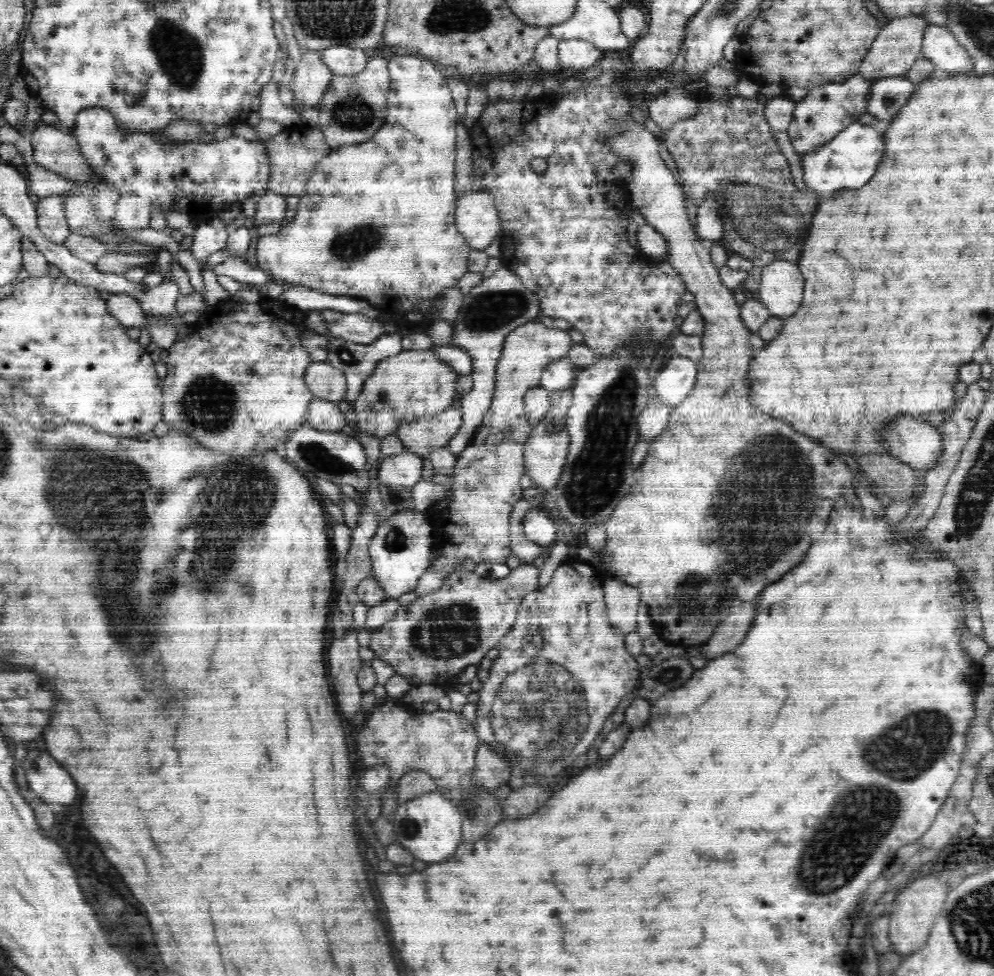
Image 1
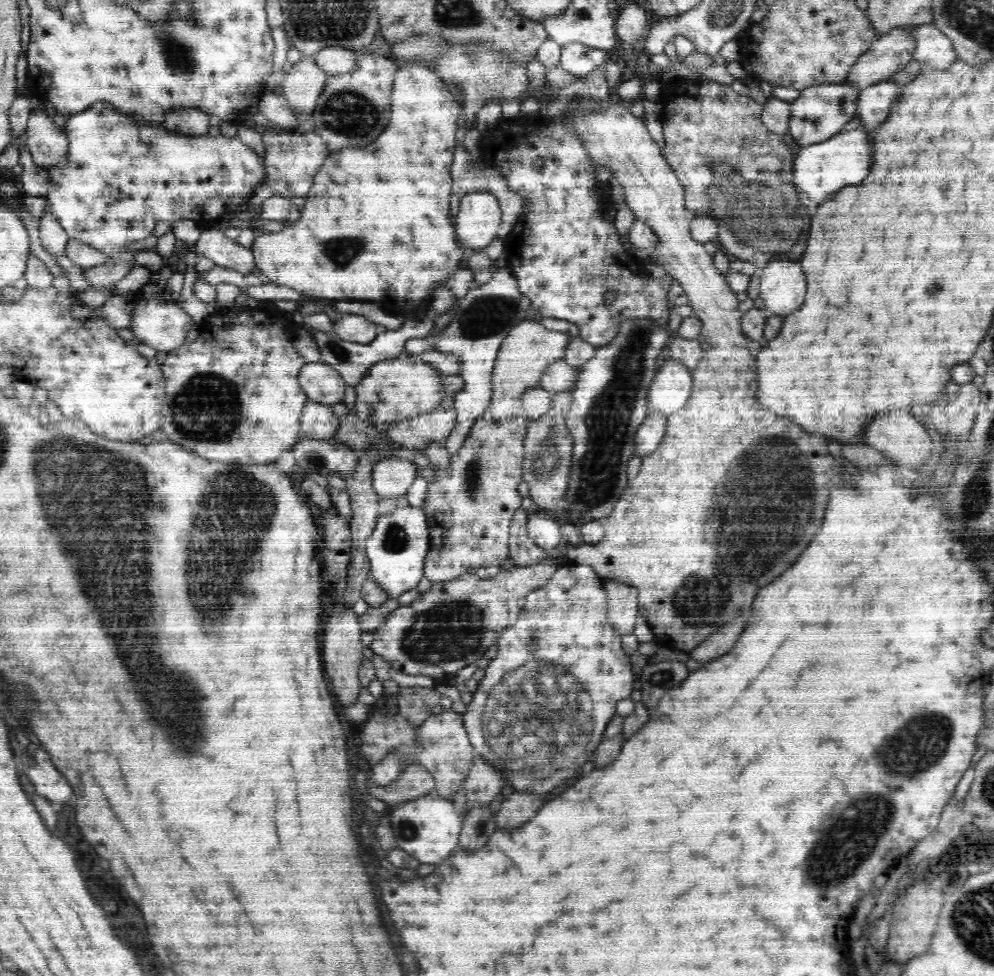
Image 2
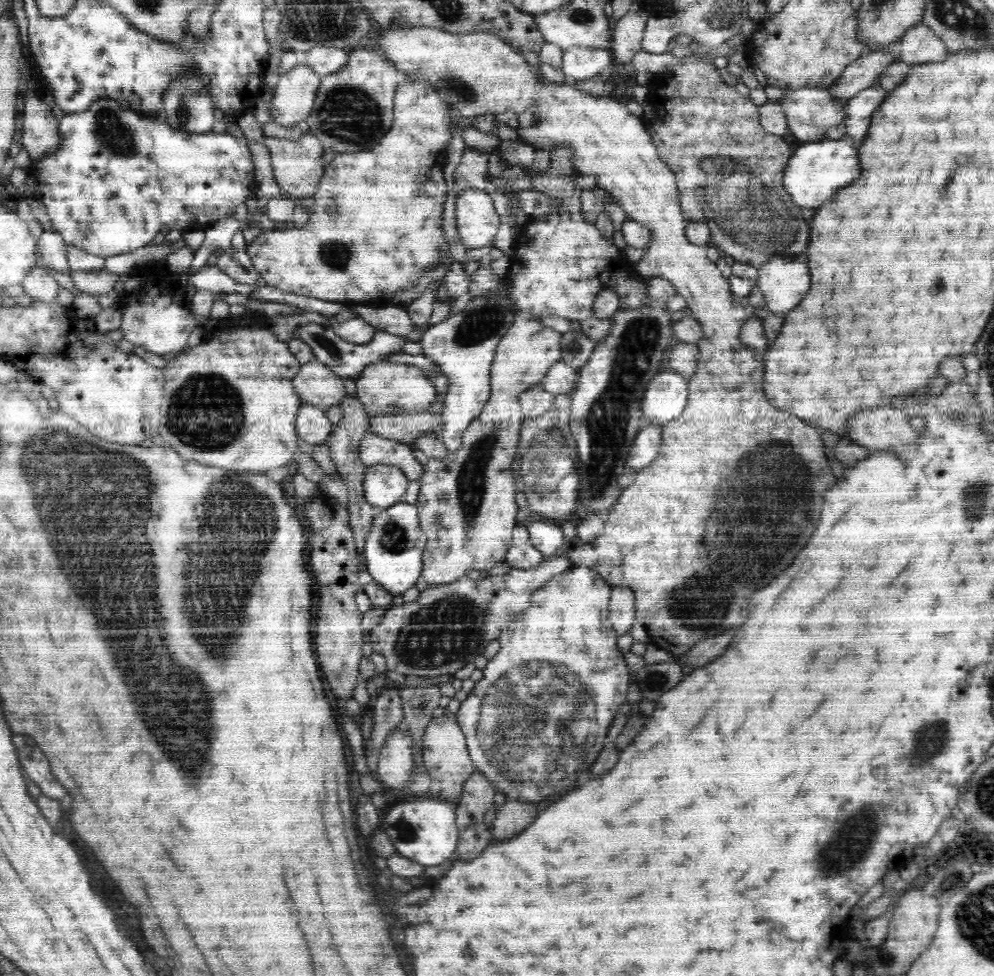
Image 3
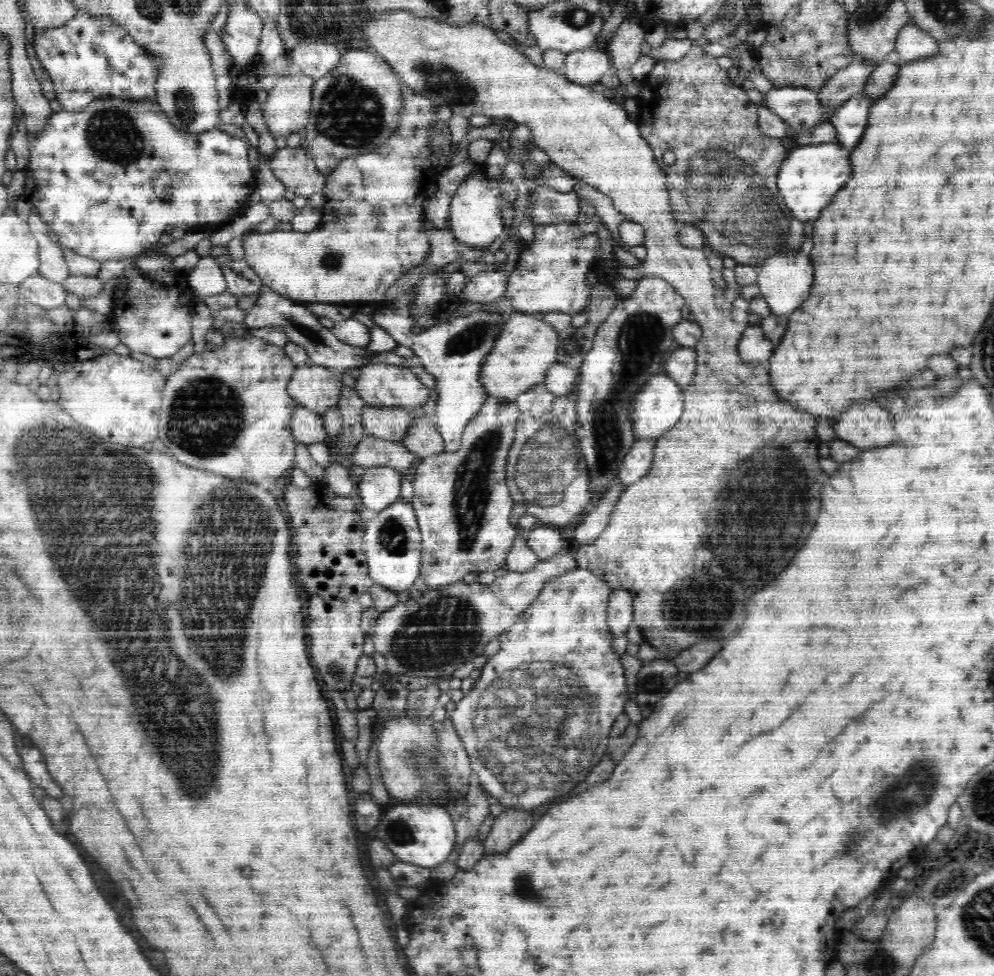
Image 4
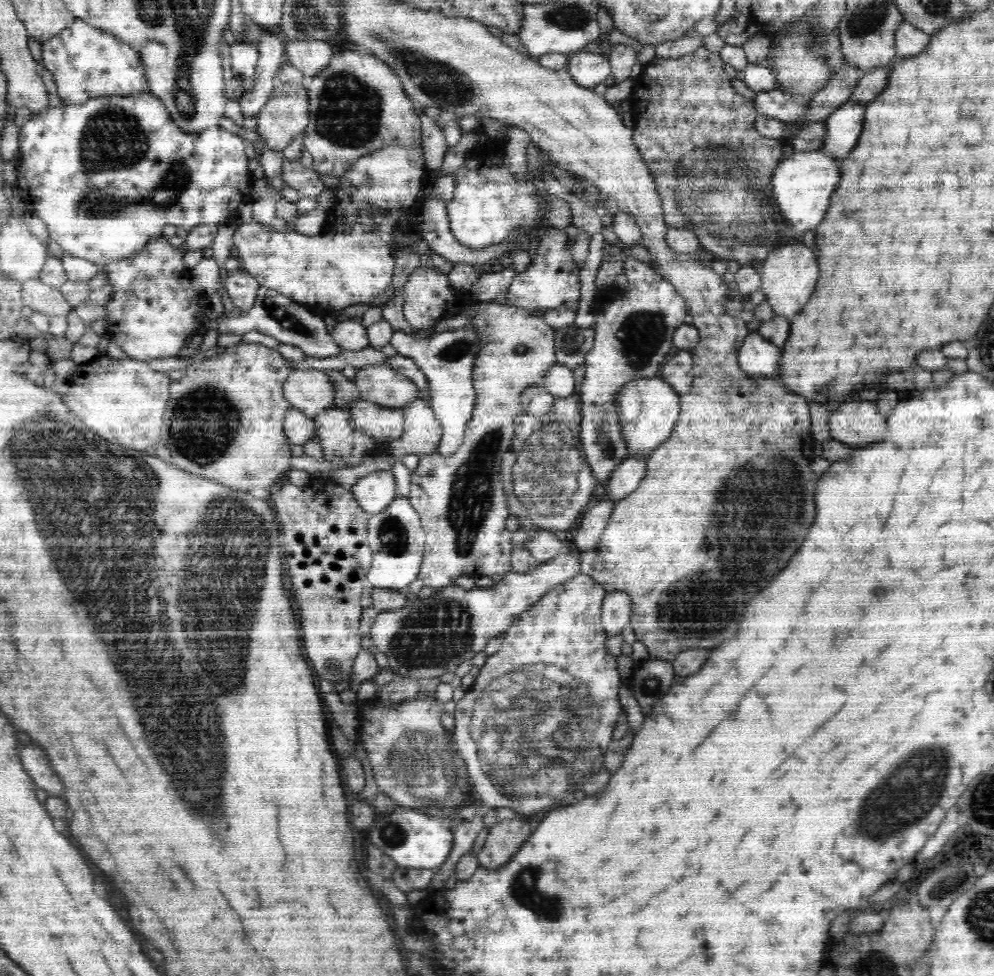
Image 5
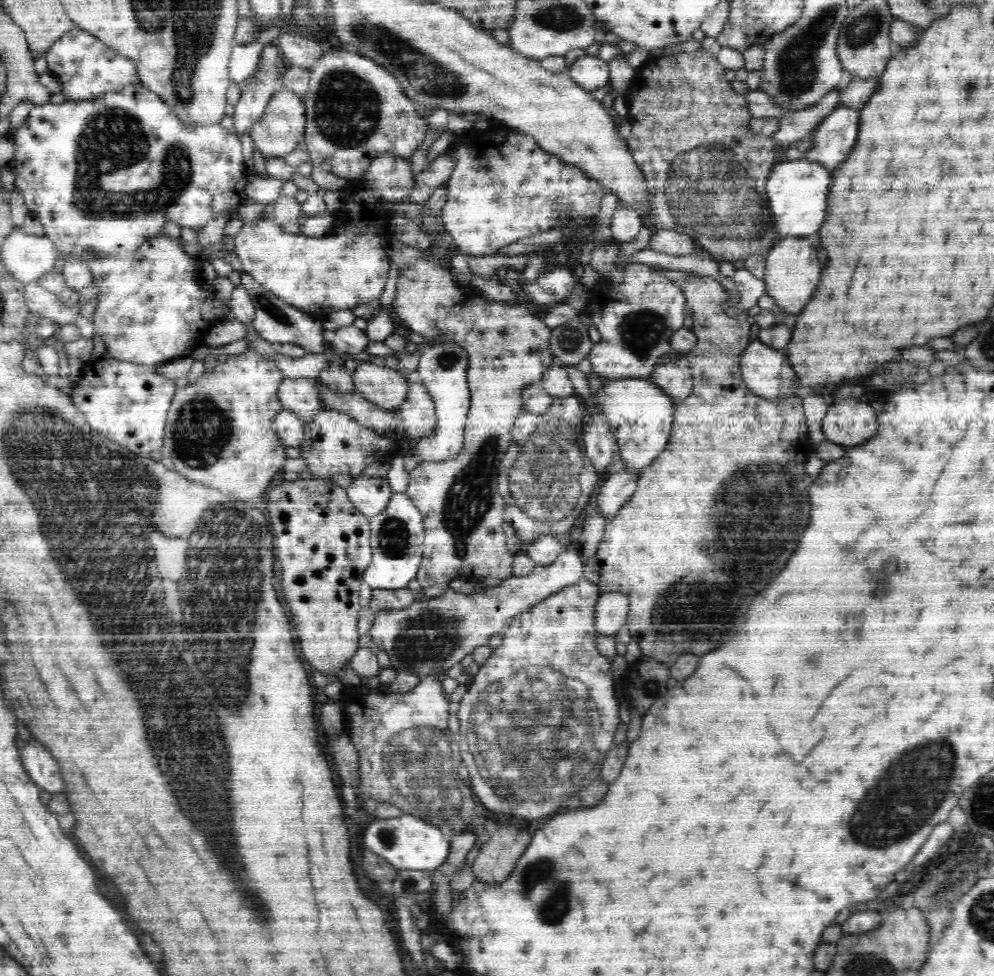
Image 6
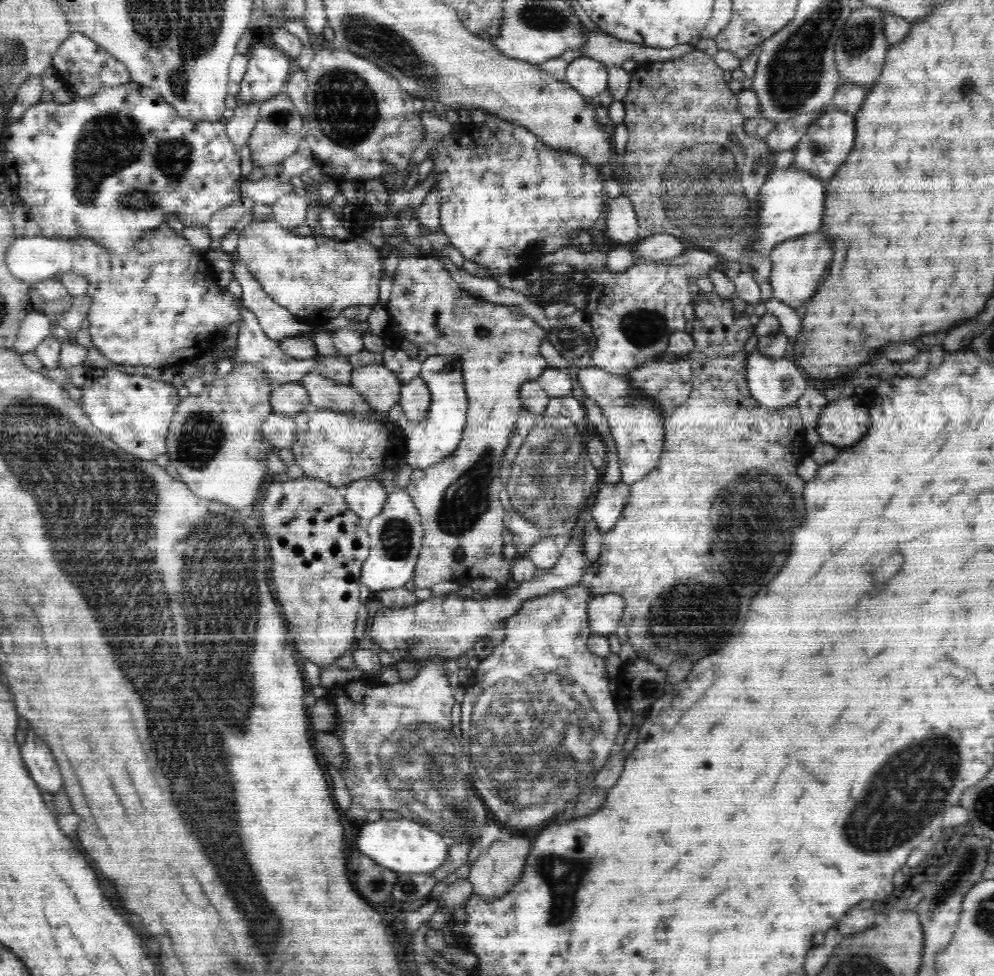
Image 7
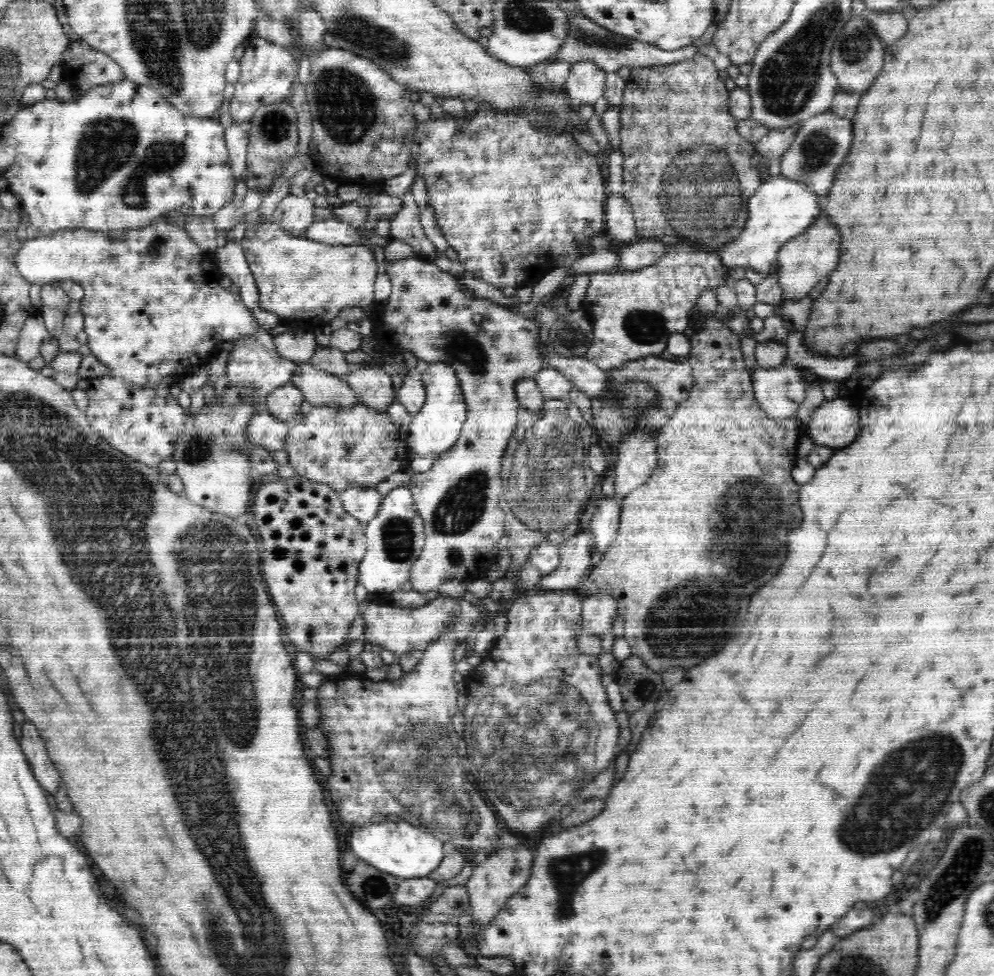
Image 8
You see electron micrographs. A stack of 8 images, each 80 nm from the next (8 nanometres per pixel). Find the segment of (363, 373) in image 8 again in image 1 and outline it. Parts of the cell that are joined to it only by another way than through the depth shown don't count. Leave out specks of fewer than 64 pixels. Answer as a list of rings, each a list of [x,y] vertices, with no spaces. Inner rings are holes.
[[[402,350],[396,356],[381,360],[373,374],[365,380],[356,400],[351,402],[354,425],[368,435],[383,439],[388,434],[397,434],[406,423],[438,416],[439,412],[450,407],[458,393],[454,383],[459,374],[438,358],[440,356],[432,350]]]

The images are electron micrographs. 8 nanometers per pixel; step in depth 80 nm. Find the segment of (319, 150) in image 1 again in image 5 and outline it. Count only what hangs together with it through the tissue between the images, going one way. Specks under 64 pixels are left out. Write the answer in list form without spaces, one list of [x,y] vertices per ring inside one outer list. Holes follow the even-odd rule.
[[[286,160],[284,162],[284,173],[281,177],[286,187],[298,190],[300,195],[316,197],[324,192],[324,184],[318,173],[313,168],[306,169],[299,160]]]

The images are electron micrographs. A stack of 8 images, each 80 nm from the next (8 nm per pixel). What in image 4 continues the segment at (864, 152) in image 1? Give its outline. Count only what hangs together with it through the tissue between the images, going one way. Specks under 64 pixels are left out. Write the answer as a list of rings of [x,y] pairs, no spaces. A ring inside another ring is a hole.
[[[839,143],[798,146],[787,156],[778,172],[777,187],[785,198],[786,208],[802,223],[818,220],[818,212],[830,204],[832,196],[850,178],[850,152]]]

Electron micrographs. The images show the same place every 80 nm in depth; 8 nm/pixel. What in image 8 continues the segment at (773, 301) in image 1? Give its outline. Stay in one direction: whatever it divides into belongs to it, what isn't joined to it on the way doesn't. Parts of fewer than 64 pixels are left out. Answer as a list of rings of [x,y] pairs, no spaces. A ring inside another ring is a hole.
[[[826,213],[818,216],[816,223],[801,235],[790,239],[776,254],[775,262],[778,264],[776,280],[783,298],[790,300],[804,299],[814,293],[814,286],[834,272],[834,264],[838,264],[838,236],[834,236],[834,228],[830,228]]]

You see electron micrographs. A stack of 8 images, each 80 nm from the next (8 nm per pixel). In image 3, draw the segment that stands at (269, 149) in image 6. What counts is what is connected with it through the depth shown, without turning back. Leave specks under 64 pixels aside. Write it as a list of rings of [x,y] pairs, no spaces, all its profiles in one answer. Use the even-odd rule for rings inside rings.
[[[300,61],[296,67],[279,76],[271,99],[270,120],[284,128],[305,125],[313,109],[322,76]]]

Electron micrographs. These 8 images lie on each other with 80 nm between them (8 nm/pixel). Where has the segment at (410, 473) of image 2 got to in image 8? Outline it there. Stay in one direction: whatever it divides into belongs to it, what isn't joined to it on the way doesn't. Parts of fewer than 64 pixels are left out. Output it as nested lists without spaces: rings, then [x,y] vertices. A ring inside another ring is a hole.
[[[354,486],[340,493],[345,511],[365,524],[376,516],[383,499],[383,496],[371,486]]]

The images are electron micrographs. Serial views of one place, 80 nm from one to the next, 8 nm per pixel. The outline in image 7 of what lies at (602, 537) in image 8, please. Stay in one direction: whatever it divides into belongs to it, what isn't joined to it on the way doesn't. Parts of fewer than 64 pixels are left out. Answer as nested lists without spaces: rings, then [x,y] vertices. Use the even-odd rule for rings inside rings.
[[[620,481],[617,485],[603,485],[600,488],[592,507],[592,518],[603,535],[618,522],[631,493],[629,486]]]

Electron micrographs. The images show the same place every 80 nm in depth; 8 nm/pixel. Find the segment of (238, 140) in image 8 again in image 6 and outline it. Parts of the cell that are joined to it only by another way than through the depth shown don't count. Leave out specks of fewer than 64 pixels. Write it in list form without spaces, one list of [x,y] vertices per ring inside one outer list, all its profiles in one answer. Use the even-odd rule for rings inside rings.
[[[270,43],[263,48],[257,64],[256,82],[241,93],[234,105],[232,122],[236,137],[241,137],[251,130],[251,126],[262,116],[272,95],[284,88],[278,71],[278,62],[283,62],[283,59],[279,46]]]

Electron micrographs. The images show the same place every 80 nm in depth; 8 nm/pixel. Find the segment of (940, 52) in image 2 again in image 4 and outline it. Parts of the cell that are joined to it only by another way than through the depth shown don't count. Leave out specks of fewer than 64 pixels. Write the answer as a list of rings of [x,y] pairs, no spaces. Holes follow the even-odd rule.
[[[910,23],[901,28],[895,50],[900,56],[900,63],[903,64],[940,53],[940,43],[936,42],[925,30]]]

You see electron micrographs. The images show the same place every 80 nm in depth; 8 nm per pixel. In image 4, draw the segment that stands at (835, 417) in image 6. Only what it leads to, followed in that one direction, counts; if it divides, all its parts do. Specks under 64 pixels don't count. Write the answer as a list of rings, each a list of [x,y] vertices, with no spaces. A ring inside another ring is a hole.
[[[862,404],[862,408],[850,408],[838,428],[836,439],[853,444],[856,448],[876,448],[892,444],[898,436],[894,432],[894,418],[878,404]]]

